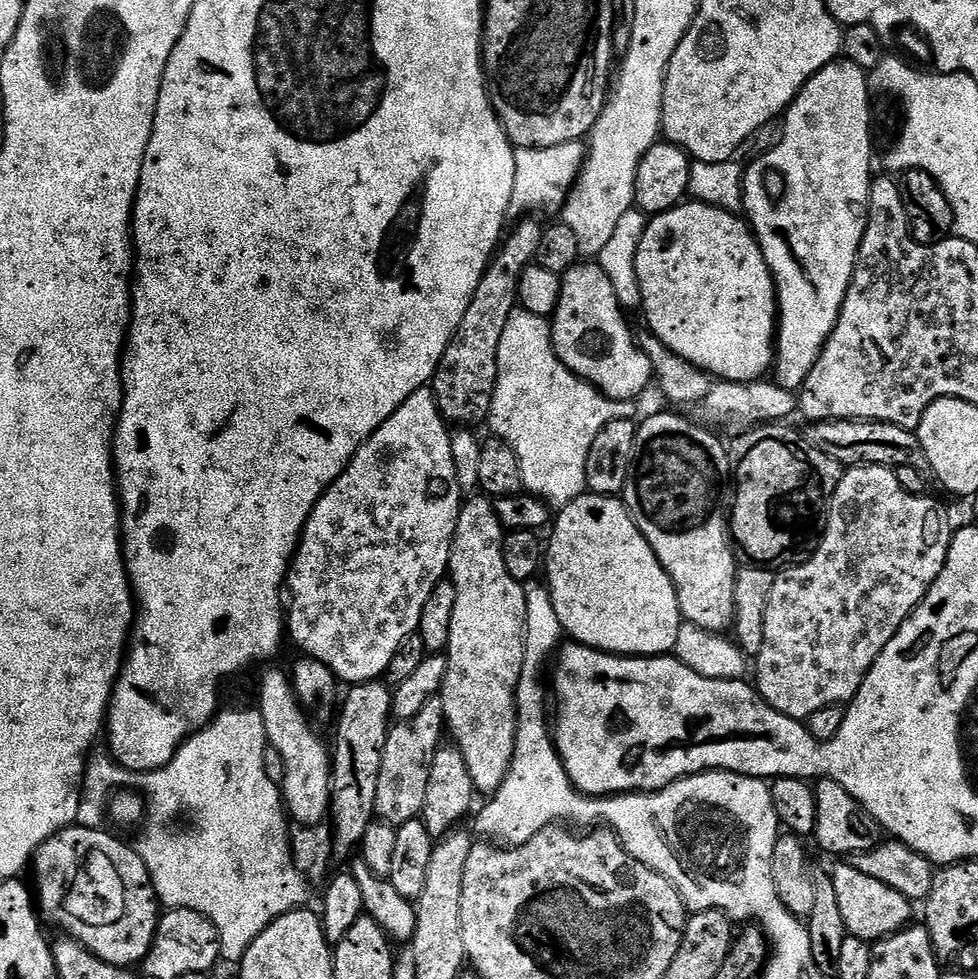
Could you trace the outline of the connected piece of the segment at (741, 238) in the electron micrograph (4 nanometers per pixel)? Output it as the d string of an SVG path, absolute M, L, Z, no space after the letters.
M685 202L676 208L666 210L662 214L651 217L642 234L641 244L637 252L637 280L641 286L641 298L643 300L642 313L648 319L647 331L666 345L674 354L686 358L695 368L701 368L711 376L719 376L722 380L750 383L751 380L759 380L765 375L764 372L773 367L774 345L778 339L778 293L776 283L772 281L772 272L766 266L764 255L760 249L760 243L752 234L752 229L737 213L727 212L721 208L715 208L709 204L699 202Z

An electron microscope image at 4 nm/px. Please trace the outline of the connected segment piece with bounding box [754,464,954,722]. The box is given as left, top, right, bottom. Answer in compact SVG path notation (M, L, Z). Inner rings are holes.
M852 466L845 471L844 476L835 485L832 501L828 504L826 523L824 525L824 537L818 546L816 553L804 564L793 564L790 568L781 568L774 578L774 590L770 590L770 602L766 602L766 638L762 638L762 650L754 657L754 672L756 668L756 680L754 687L760 693L760 697L774 710L778 710L789 721L800 720L806 722L810 714L818 710L826 710L826 706L839 704L847 706L858 694L866 674L874 666L878 654L886 650L886 642L898 634L902 622L910 618L910 614L922 602L922 598L934 586L938 574L942 574L942 566L946 566L946 558L950 554L954 527L948 512L932 497L932 494L915 496L910 490L902 487L898 482L895 471L882 466Z

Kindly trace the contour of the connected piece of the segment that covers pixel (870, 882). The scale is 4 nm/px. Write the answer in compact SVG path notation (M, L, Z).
M840 862L834 870L831 869L832 885L837 895L838 906L841 907L842 920L847 926L849 935L862 938L868 943L875 943L877 940L883 940L888 936L892 936L901 929L907 927L911 920L913 901L906 899L898 891L893 890L890 886L886 886L884 882L875 881L874 878L868 878L848 862Z

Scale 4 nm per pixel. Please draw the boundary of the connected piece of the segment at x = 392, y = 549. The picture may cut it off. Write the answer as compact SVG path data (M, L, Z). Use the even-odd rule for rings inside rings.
M431 387L420 388L374 434L362 447L356 451L354 458L348 463L348 471L343 472L334 483L328 487L314 506L310 518L306 522L304 532L300 536L300 544L296 547L296 554L290 561L288 578L286 581L287 595L292 595L292 605L286 608L286 632L298 647L317 664L324 664L332 672L337 681L345 680L345 685L365 684L368 680L379 680L384 675L386 666L390 666L390 658L394 658L394 650L406 642L406 638L417 635L422 618L422 606L434 594L434 586L445 579L449 571L448 563L452 557L452 543L456 527L460 521L460 505L462 493L458 486L458 474L454 470L454 454L452 453L452 432L446 423L444 415L432 393Z

